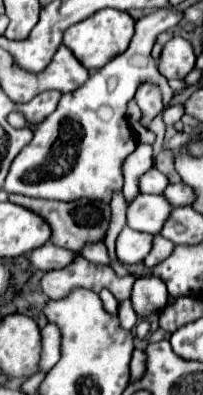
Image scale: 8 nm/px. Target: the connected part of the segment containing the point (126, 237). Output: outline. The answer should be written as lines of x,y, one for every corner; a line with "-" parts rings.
124,227
116,239
116,255
118,261
124,265
142,263
150,247
152,247
152,235
136,233
134,229
128,227

